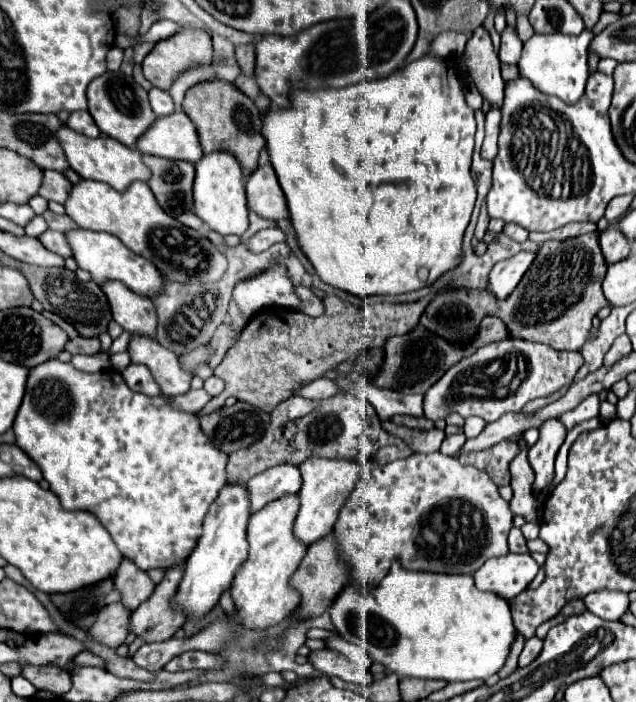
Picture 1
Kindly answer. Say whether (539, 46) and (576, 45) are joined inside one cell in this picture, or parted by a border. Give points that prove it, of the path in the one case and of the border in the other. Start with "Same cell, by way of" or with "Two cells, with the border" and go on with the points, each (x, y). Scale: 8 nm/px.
Same cell, by way of (557, 46)

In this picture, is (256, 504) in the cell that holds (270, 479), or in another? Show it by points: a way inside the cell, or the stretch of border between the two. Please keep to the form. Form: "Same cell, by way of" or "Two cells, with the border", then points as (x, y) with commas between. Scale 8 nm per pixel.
Same cell, by way of (258, 490)

